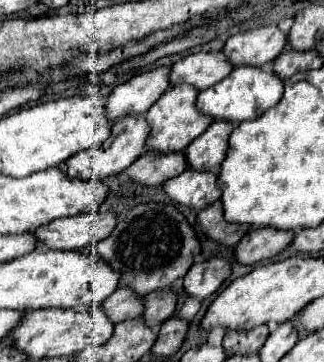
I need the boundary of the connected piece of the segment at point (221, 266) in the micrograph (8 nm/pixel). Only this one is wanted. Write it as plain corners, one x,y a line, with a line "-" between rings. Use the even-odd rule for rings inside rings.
213,257
203,263
195,263
183,277
185,291
191,297
207,299
213,295
231,275
231,261
223,257

